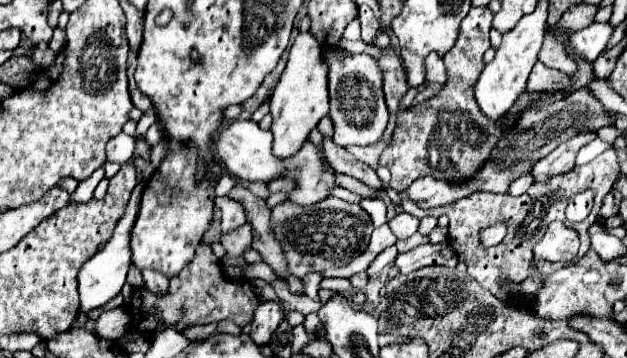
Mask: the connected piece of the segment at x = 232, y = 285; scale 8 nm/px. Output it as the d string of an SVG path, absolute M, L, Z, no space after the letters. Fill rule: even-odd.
M201 242L195 250L193 262L189 262L177 276L171 278L169 290L165 296L157 296L143 288L133 288L131 300L125 310L131 314L131 326L145 338L153 340L155 332L161 330L161 324L175 326L177 332L183 332L189 326L211 324L221 320L233 320L239 326L247 326L253 320L253 312L259 306L259 298L253 292L249 280L233 280L223 274L221 260L211 252L209 244Z

